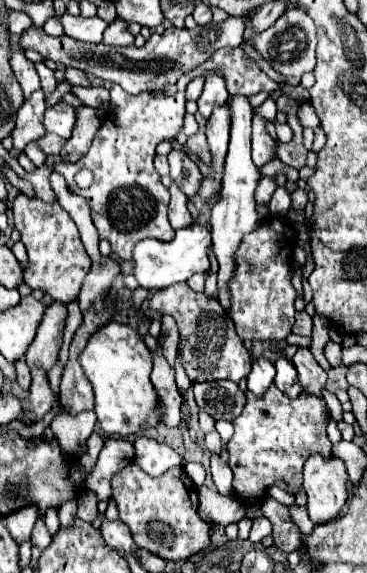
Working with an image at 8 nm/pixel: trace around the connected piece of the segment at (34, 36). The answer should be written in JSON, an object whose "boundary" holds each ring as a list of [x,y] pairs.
{"boundary":[[[228,17],[224,23],[208,23],[204,27],[196,29],[178,29],[170,27],[162,35],[152,33],[152,37],[146,41],[144,47],[126,47],[126,49],[110,49],[110,45],[104,43],[82,43],[76,39],[70,39],[68,35],[50,37],[44,33],[42,27],[30,27],[20,37],[22,49],[34,49],[42,53],[46,59],[52,59],[54,63],[62,63],[64,67],[76,67],[84,71],[86,75],[96,75],[100,79],[108,79],[112,83],[118,83],[124,91],[138,95],[152,89],[164,89],[166,83],[172,85],[178,81],[182,73],[190,73],[198,65],[210,59],[214,51],[220,47],[240,47],[242,45],[242,31],[246,29],[246,17]]]}

